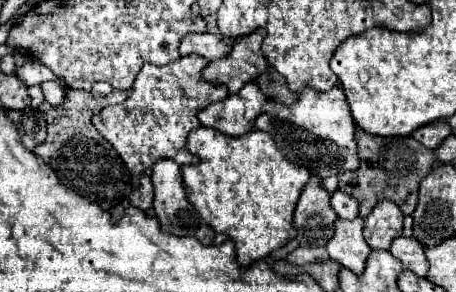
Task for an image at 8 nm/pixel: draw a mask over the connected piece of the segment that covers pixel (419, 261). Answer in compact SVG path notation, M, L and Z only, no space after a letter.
M406 236L394 238L390 252L404 264L406 270L412 270L418 276L424 276L428 272L428 260L424 254L424 246L416 238L406 238Z

